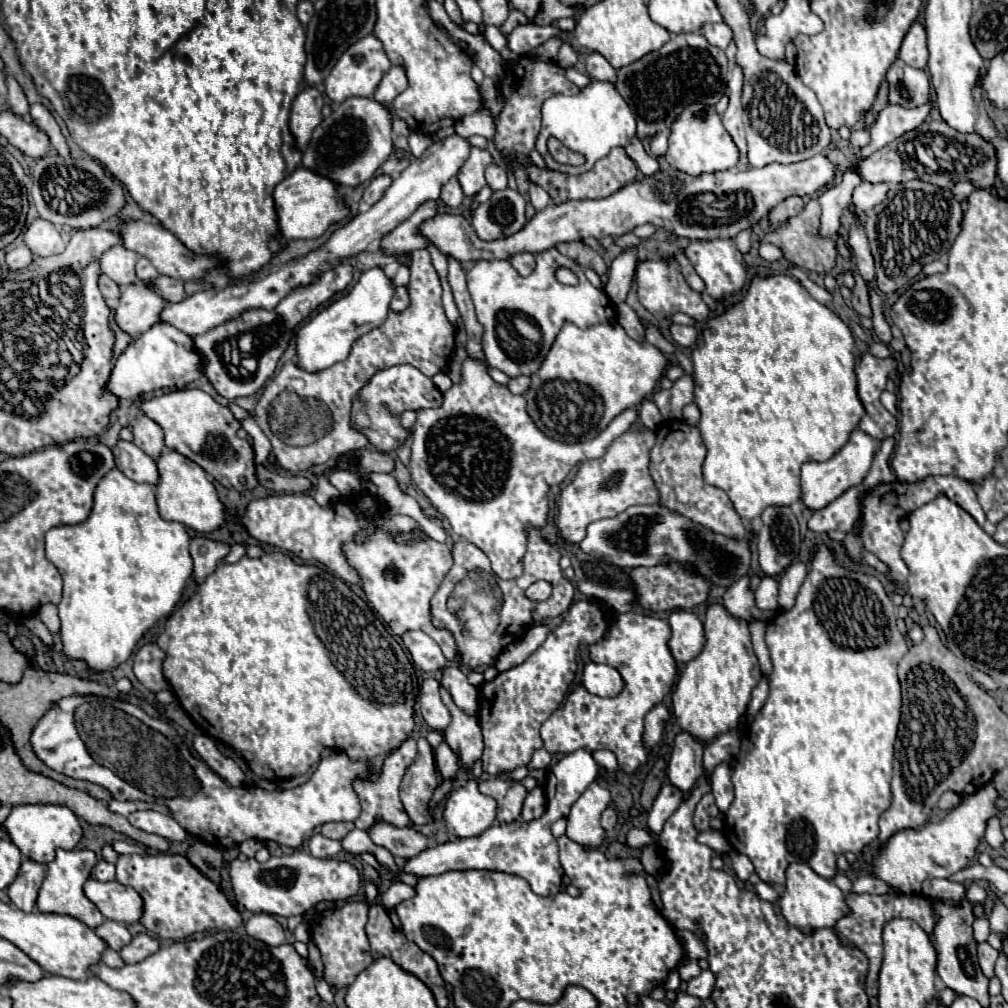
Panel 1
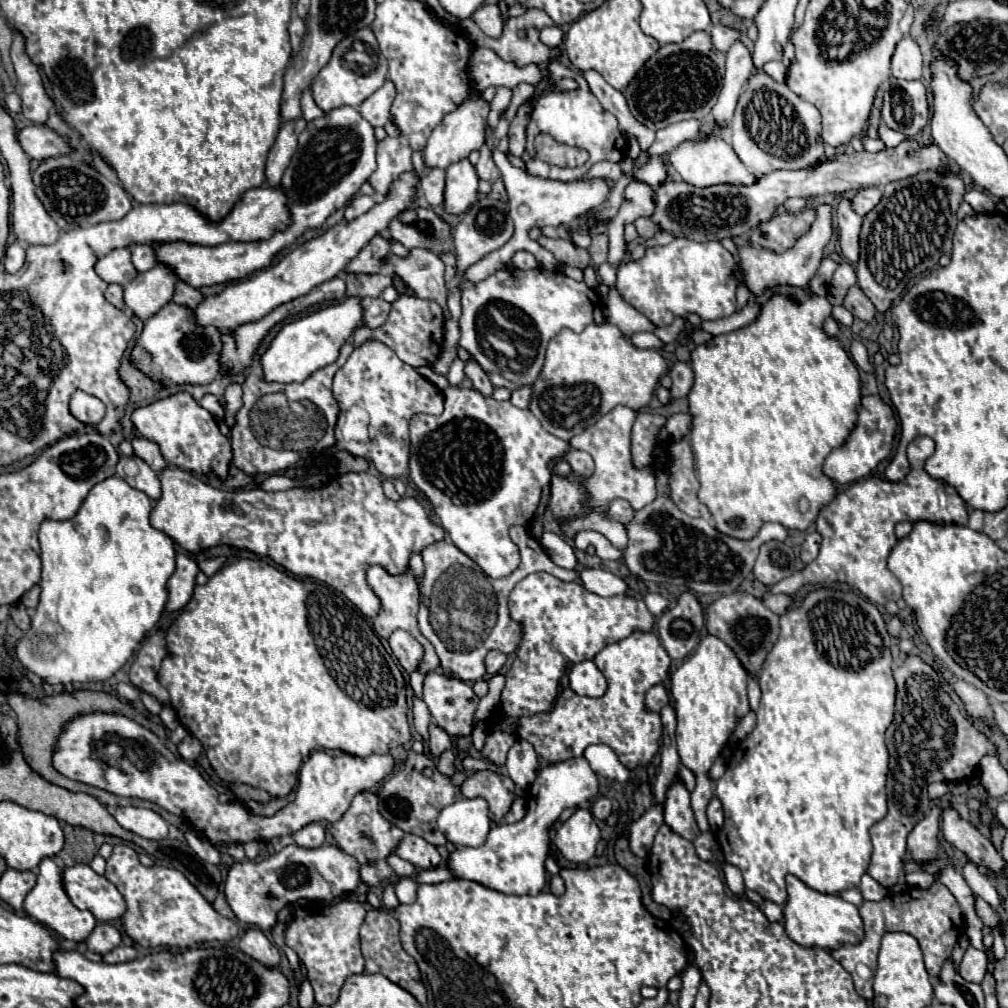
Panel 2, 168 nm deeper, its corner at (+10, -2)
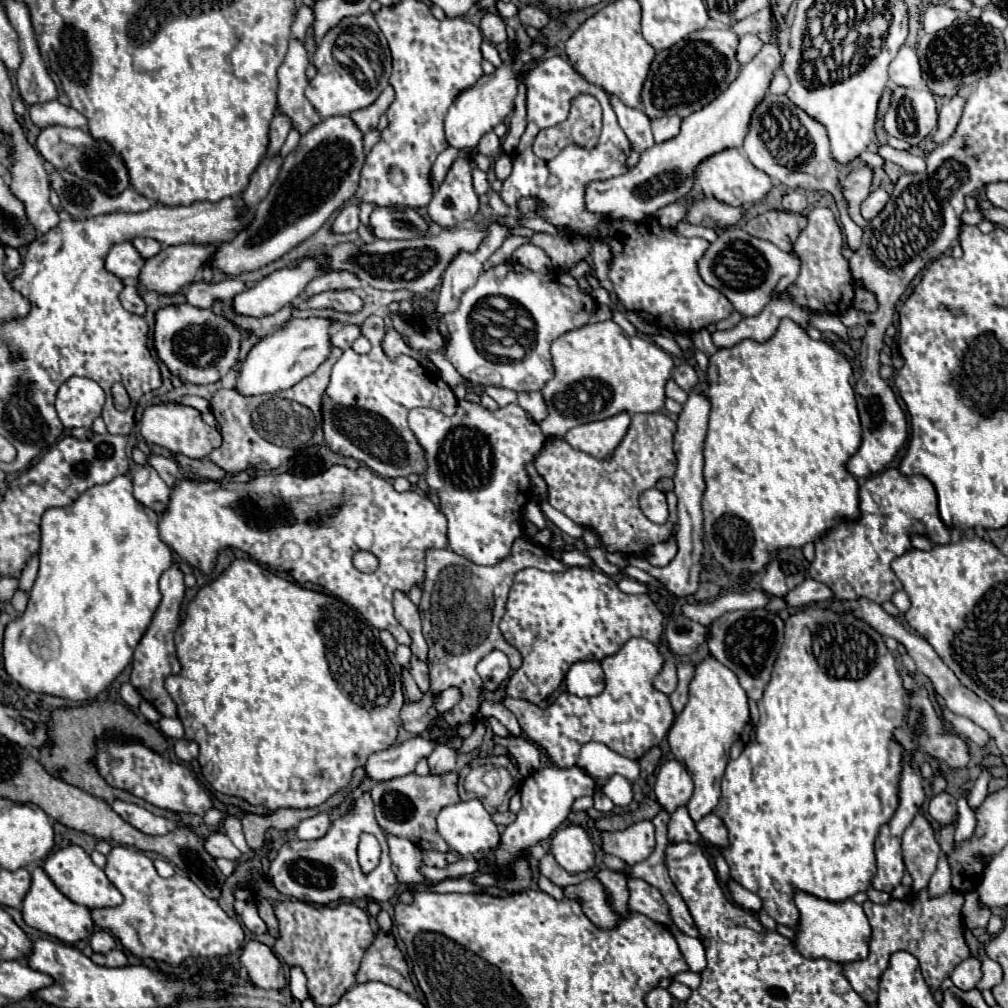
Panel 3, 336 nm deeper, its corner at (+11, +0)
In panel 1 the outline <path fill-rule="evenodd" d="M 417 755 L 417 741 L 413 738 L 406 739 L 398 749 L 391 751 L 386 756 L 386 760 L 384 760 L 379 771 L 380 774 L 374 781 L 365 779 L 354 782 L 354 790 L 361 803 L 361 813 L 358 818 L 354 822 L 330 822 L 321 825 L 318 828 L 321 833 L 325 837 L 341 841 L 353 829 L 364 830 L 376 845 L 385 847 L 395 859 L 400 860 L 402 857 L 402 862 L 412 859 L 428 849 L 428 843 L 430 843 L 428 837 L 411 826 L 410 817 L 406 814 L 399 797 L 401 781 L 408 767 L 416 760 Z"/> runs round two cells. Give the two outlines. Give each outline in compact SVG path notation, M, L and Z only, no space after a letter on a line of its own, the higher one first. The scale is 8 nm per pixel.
M408 738L398 749L391 751L386 756L384 764L379 771L378 777L371 781L370 779L357 780L354 782L354 790L358 794L359 801L361 803L361 813L354 822L330 822L325 825L321 825L318 829L325 837L330 839L341 841L346 837L347 833L353 831L353 829L369 831L375 823L383 821L383 823L390 823L399 828L411 826L410 817L406 814L402 801L399 797L399 789L404 774L408 767L414 763L416 756L418 755L417 741L413 738Z
M375 823L367 832L378 846L385 847L395 859L404 862L428 849L428 837L414 827L399 828L390 823Z

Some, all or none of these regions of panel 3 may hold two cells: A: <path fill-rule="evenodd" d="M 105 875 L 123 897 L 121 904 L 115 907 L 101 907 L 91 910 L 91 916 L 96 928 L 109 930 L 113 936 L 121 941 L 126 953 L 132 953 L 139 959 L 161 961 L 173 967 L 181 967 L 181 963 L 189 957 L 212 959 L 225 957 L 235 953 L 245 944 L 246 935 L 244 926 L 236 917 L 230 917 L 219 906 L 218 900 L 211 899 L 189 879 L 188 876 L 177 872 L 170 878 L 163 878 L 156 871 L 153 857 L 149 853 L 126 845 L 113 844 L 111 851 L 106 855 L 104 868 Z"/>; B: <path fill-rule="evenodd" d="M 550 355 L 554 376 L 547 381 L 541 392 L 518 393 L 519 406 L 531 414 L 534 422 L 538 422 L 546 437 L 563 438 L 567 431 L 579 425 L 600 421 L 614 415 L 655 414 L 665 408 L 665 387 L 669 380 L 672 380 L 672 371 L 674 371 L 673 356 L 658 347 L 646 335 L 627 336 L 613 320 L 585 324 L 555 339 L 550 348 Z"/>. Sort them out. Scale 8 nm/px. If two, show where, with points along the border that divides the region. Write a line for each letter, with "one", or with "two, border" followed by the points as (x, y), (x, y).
A: one
B: two, border (541, 392), (546, 404), (547, 416), (538, 422)

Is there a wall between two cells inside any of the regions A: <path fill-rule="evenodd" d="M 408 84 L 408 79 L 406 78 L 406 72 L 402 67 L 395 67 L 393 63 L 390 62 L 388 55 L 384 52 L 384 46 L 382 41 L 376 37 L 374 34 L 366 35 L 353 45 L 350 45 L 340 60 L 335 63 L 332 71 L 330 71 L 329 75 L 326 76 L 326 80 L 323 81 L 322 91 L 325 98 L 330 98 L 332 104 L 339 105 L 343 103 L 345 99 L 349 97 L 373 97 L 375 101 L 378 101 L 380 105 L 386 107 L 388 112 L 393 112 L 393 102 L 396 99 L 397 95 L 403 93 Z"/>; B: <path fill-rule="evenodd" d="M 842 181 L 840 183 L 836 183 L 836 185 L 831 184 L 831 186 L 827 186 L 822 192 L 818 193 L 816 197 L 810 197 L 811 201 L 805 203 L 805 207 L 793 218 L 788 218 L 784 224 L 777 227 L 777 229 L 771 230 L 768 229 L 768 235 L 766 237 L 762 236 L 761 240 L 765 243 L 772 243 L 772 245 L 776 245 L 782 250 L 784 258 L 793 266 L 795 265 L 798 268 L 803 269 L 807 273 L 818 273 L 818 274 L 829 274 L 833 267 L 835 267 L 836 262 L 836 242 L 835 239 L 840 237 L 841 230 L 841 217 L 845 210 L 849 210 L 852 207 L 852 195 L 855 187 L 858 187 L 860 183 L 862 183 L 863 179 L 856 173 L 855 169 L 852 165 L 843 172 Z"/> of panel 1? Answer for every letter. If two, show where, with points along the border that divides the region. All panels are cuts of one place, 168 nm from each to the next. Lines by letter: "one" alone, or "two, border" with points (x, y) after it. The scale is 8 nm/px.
A: two, border (392, 66), (381, 77), (373, 96)
B: two, border (816, 197), (820, 208), (818, 233), (822, 237), (834, 240)

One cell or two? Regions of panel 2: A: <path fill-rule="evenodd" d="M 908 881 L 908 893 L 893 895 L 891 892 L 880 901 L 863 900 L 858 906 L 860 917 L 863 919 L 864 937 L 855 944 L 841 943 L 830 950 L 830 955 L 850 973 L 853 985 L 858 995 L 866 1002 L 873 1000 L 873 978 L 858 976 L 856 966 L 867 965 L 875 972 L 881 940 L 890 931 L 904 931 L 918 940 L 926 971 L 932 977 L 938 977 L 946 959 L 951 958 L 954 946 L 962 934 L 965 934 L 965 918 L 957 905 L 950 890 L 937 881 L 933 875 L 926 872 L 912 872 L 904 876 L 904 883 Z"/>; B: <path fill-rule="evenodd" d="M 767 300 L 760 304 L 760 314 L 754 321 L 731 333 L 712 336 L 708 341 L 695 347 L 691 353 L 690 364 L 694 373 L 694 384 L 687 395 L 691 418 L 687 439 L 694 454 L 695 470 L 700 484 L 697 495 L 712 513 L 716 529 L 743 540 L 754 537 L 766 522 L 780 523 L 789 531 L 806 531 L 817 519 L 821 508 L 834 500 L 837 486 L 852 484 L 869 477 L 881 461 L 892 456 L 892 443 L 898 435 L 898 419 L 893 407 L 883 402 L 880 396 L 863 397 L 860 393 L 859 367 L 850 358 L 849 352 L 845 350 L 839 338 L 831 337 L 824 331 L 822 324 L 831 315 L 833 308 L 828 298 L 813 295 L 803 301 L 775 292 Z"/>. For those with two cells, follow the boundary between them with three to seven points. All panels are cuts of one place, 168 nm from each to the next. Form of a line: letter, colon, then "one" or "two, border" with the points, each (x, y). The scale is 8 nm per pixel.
A: two, border (936, 881), (926, 888), (908, 887)
B: two, border (862, 396), (854, 425), (843, 441), (825, 457), (822, 463), (822, 471), (837, 485)

